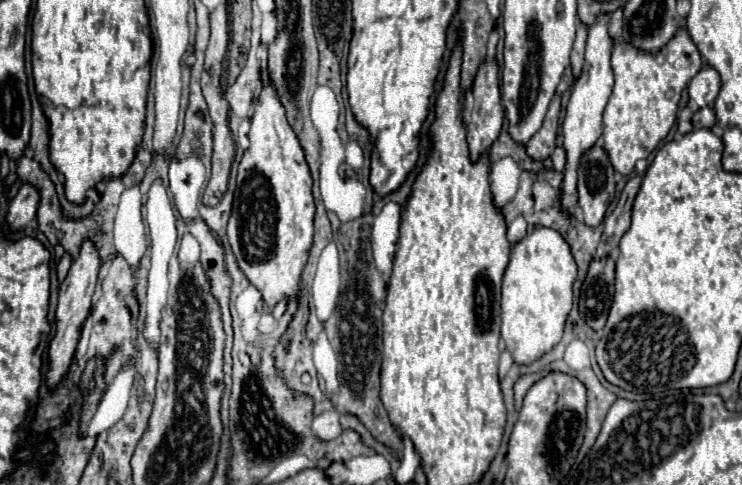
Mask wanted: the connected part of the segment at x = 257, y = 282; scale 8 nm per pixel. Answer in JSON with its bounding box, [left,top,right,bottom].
[228,80,314,308]

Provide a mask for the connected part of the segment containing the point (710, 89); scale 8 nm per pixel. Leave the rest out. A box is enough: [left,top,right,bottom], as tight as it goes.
[688,66,720,112]

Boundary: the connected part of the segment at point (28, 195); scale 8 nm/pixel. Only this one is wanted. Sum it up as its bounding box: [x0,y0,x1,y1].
[6,184,40,230]

